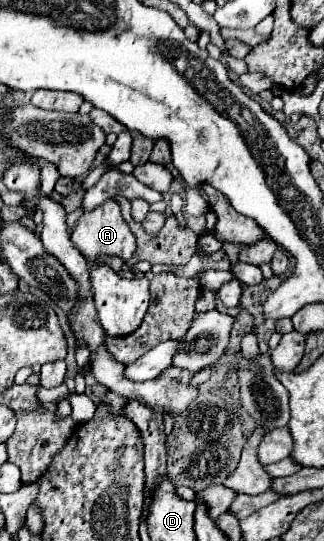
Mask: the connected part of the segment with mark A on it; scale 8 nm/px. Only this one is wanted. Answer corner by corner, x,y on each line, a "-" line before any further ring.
114,200
104,202
104,206
98,206
96,210
92,210
92,214
82,214
80,220
78,220
78,226
72,230
70,238
72,238
72,244
76,246
76,250
92,266
100,264
98,256
118,256
118,258
122,258
126,262
136,250
136,238
130,232
128,224
124,222
120,206

